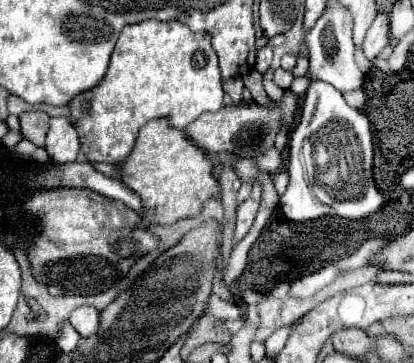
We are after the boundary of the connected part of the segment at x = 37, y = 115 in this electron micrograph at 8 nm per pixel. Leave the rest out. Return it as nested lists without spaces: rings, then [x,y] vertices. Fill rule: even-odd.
[[[41,111],[23,113],[23,115],[19,115],[19,123],[21,123],[23,139],[31,141],[35,147],[45,145],[45,135],[47,135],[47,127],[49,127],[47,113],[41,113]]]

